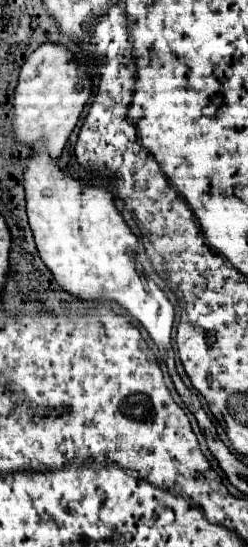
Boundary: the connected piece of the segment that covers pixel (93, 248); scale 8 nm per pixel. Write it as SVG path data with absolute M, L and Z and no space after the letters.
M31 151L23 171L23 187L27 197L29 225L43 263L51 269L55 281L75 297L117 301L133 317L139 317L159 351L163 353L169 375L183 403L193 411L201 430L214 429L214 425L201 407L197 395L185 387L175 371L175 359L171 357L171 327L175 319L173 305L159 287L147 279L137 263L135 253L137 237L131 233L121 213L113 203L113 193L105 185L85 185L75 179L67 169L61 169L47 151Z

